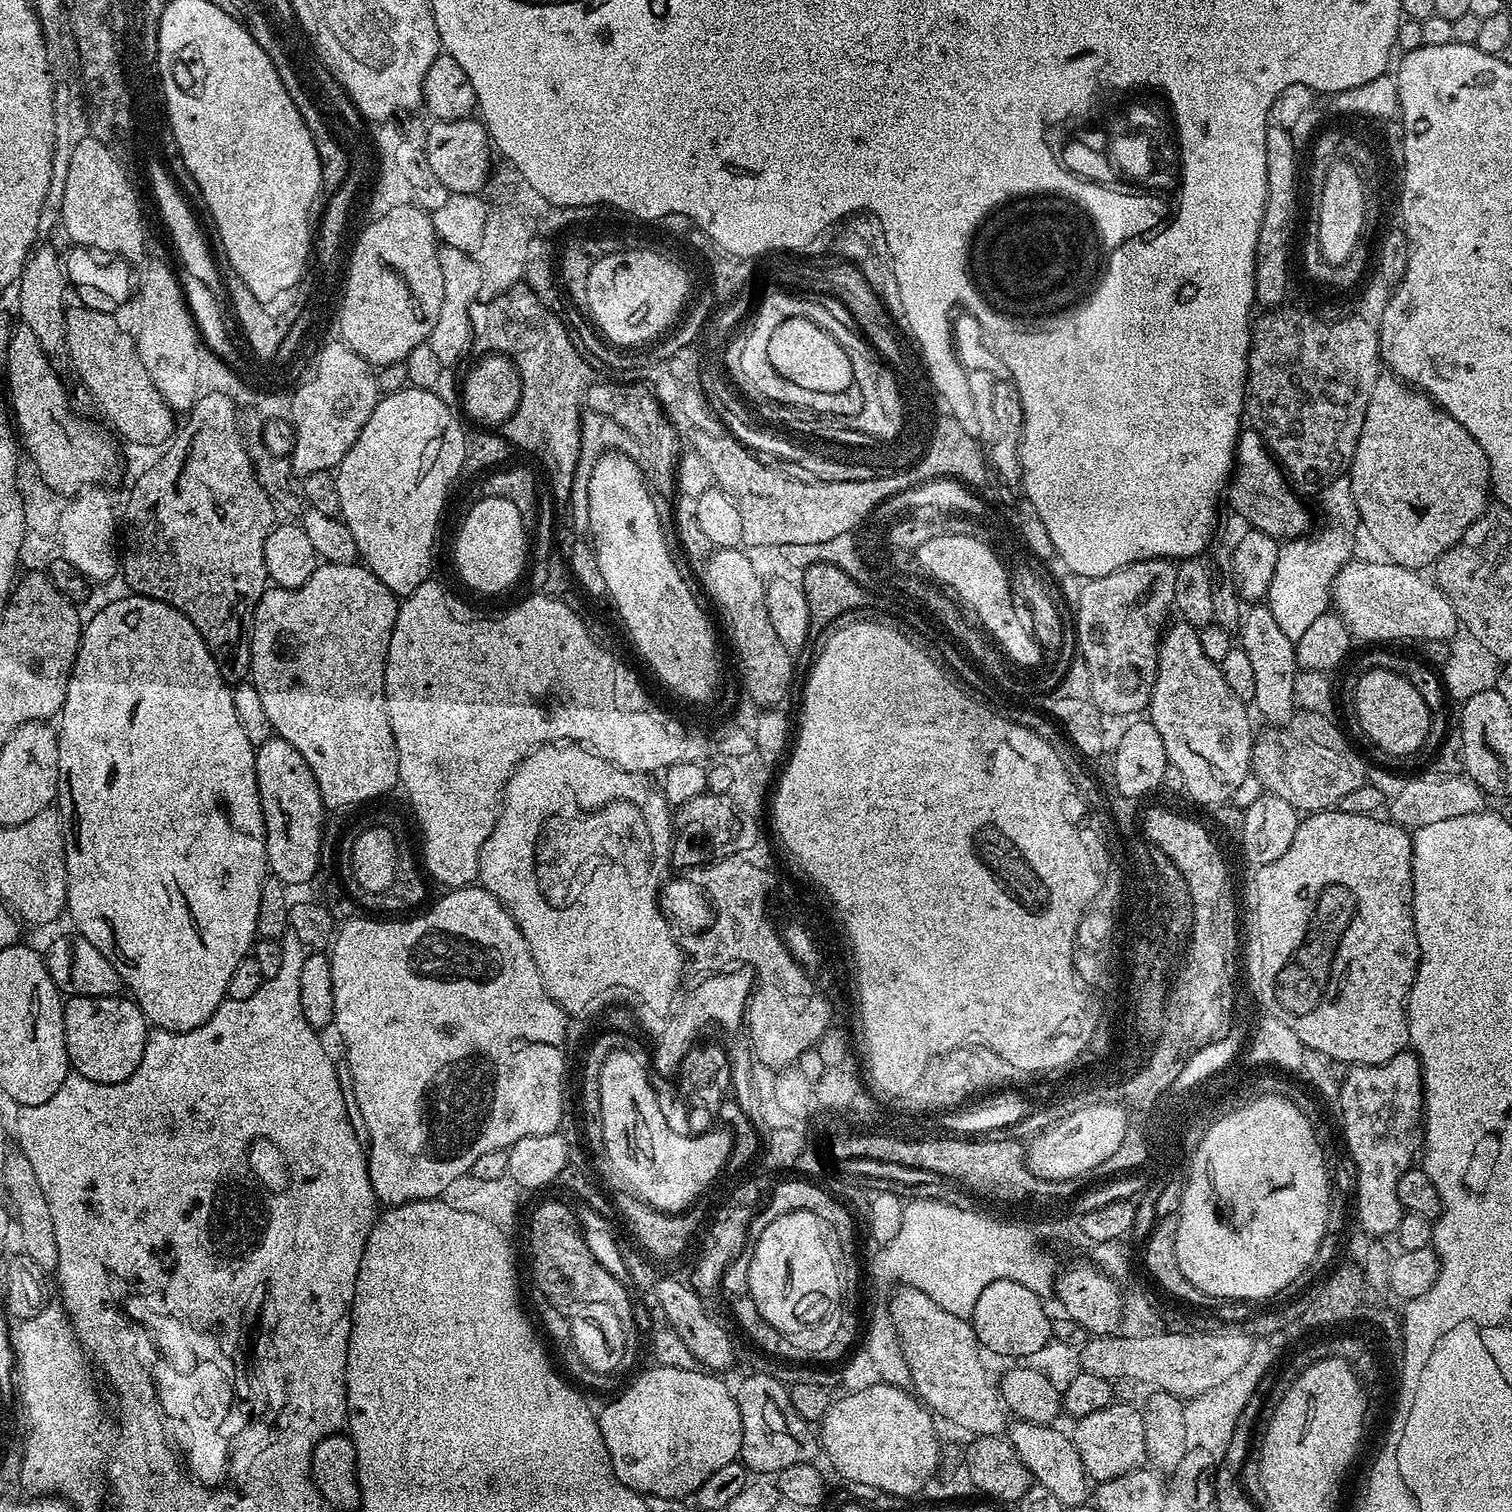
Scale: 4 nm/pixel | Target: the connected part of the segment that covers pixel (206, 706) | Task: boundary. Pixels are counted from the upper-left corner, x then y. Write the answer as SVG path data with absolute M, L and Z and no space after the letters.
M127 594L121 600L116 600L113 604L105 606L101 612L96 612L92 616L92 621L83 625L80 633L80 649L76 655L76 661L72 667L72 673L68 679L68 689L66 690L66 702L62 706L58 717L58 790L56 791L55 807L60 814L62 830L65 834L72 832L72 808L76 811L76 836L69 835L64 841L66 850L66 874L68 875L68 902L66 905L67 915L72 915L72 920L76 923L75 931L90 942L90 946L98 946L106 962L118 970L121 985L130 991L131 999L135 1000L136 1005L142 1010L142 1014L147 1018L149 1025L153 1029L161 1028L167 1032L189 1032L198 1026L202 1026L218 1010L218 1006L228 995L230 986L230 974L253 951L254 945L258 939L256 935L256 923L258 922L258 898L264 885L265 876L269 875L268 855L266 854L266 838L264 836L264 815L260 809L260 795L258 794L258 782L256 781L256 748L246 738L242 731L242 726L238 722L238 714L234 714L234 698L232 697L232 688L222 678L202 634L191 624L178 610L174 610L169 604L163 604L161 600L151 600L148 596L138 596Z

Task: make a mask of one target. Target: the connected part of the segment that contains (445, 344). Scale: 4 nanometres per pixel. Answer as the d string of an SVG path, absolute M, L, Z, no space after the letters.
M447 247L439 249L440 269L442 270L442 310L438 310L438 322L434 322L434 330L426 343L434 350L438 362L445 366L456 366L472 348L472 319L470 310L477 303L480 287L483 284L483 271L479 268L475 255L463 253Z

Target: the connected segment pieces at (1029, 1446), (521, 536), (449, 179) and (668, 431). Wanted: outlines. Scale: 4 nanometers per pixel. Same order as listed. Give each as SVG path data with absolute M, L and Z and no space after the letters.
M1016 1422L1011 1425L1011 1432L1012 1449L1022 1458L1035 1483L1046 1486L1046 1490L1054 1490L1054 1495L1066 1506L1082 1504L1089 1499L1090 1477L1080 1457L1080 1448L1072 1445L1056 1426Z
M484 496L465 514L456 532L452 556L456 559L456 572L466 587L476 592L504 592L508 584L524 576L520 570L524 547L526 535L518 509L506 502L506 498Z
M475 117L458 120L435 121L433 125L427 127L424 137L425 156L427 162L436 174L436 178L444 184L448 191L453 194L477 195L481 193L490 170L490 154L492 155L492 144L489 140L488 129L485 128L483 121Z
M591 383L585 392L585 403L604 416L599 428L598 436L604 448L611 451L620 451L628 456L638 466L647 481L648 487L655 497L671 499L676 492L676 462L680 457L678 450L678 436L673 424L670 422L665 407L658 401L658 397L640 384L596 384Z

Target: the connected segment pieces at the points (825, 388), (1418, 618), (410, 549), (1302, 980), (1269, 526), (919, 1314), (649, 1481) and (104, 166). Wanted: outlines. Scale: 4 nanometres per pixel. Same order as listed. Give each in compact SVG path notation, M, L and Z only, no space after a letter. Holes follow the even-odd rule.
M801 316L782 322L774 334L770 334L768 357L770 366L774 366L782 378L794 382L794 386L802 386L802 390L834 394L853 387L852 367L850 358L846 358L846 350L842 350L842 346L838 346L838 342L830 338L826 330Z
M1353 558L1332 579L1331 607L1344 619L1344 625L1353 637L1357 641L1376 640L1372 642L1451 641L1458 629L1458 617L1441 588L1415 568L1380 560Z
M411 386L398 390L389 396L381 395L374 406L374 414L370 414L370 419L366 421L366 426L362 426L362 434L350 446L346 458L334 470L334 477L338 488L338 502L340 508L338 511L339 519L344 521L344 525L354 534L354 542L360 551L359 559L364 567L371 570L376 575L378 582L392 591L397 598L403 598L410 595L418 586L422 586L433 575L432 572L432 551L436 548L436 531L440 528L440 515L444 512L444 503L448 500L448 491L452 488L456 476L459 477L463 470L464 462L464 440L466 428L460 425L459 415L449 409L436 393L426 388L413 388Z
M1325 810L1323 812L1313 812L1305 815L1301 819L1298 830L1294 834L1294 842L1290 842L1286 854L1282 858L1274 858L1274 862L1259 865L1255 869L1256 877L1252 880L1252 913L1248 916L1248 984L1252 987L1252 992L1256 995L1256 1000L1261 1004L1263 1011L1269 1016L1273 1016L1280 1023L1284 1023L1297 1035L1297 1037L1311 1045L1315 1050L1320 1050L1322 1054L1328 1055L1330 1060L1349 1066L1354 1064L1385 1064L1390 1062L1399 1052L1405 1051L1409 1047L1408 1042L1408 995L1412 989L1412 983L1416 977L1416 971L1420 965L1420 951L1418 950L1418 934L1414 930L1414 914L1412 913L1412 838L1409 829L1400 827L1388 818L1376 820L1375 815L1363 816L1362 814L1346 814L1339 810Z
M1251 426L1245 427L1236 438L1234 467L1226 485L1229 506L1245 520L1249 529L1268 534L1279 542L1294 540L1313 527L1312 516L1295 491L1299 492L1264 445L1264 439Z
M901 1285L897 1289L888 1304L894 1316L902 1316L898 1328L910 1360L910 1384L915 1395L939 1419L940 1416L944 1419L941 1421L961 1433L972 1432L973 1437L1001 1435L1009 1427L1010 1420L1004 1417L1005 1403L1001 1400L994 1378L992 1382L992 1376L984 1366L984 1352L971 1323L942 1310L917 1288ZM914 1320L918 1320L918 1324L914 1324Z
M649 1367L617 1400L599 1409L600 1437L604 1439L618 1482L630 1486L630 1490L645 1498L657 1496L684 1500L691 1492L699 1488L701 1491L722 1466L739 1457L742 1442L740 1411L733 1389L728 1389L716 1377L719 1375L704 1370Z
M90 134L81 135L80 141L72 145L66 164L68 173L64 176L64 193L60 196L60 220L71 243L109 252L136 266L148 248L148 236L144 233L144 212L140 209L136 188L124 169L127 167Z

